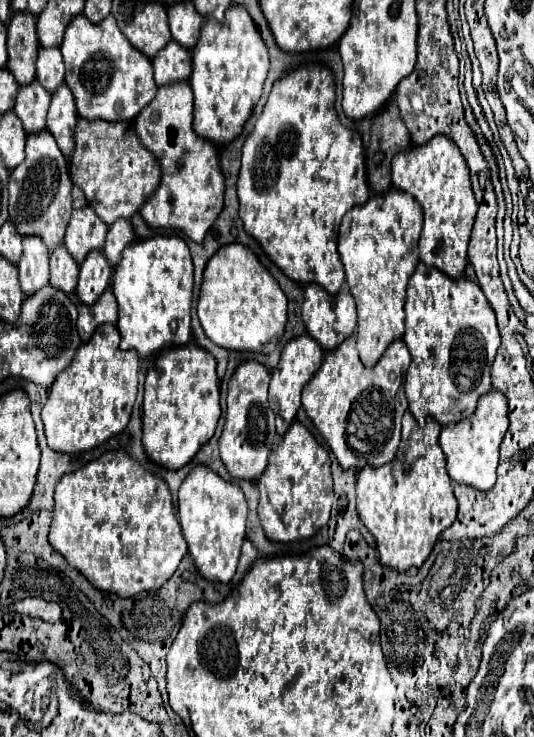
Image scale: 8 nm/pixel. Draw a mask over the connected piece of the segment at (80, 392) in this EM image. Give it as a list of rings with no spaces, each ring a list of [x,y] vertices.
[[[103,324],[95,330],[93,338],[77,350],[73,362],[57,376],[57,382],[49,388],[49,400],[41,412],[47,444],[51,450],[57,450],[61,454],[75,454],[83,450],[91,450],[111,436],[117,436],[129,422],[135,396],[137,396],[137,372],[139,372],[139,356],[133,350],[123,352],[119,348],[121,336],[117,332],[115,324]]]

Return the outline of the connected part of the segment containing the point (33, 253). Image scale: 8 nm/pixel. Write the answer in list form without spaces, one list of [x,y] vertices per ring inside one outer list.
[[[37,236],[23,238],[23,254],[17,264],[19,282],[25,296],[49,284],[49,250]]]

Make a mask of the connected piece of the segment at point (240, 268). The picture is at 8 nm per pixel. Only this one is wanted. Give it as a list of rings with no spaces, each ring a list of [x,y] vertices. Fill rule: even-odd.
[[[229,244],[207,262],[197,314],[207,338],[217,346],[235,352],[269,354],[285,332],[287,296],[247,246]]]

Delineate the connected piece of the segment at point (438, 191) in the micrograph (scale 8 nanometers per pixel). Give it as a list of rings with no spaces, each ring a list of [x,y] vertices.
[[[433,136],[421,146],[411,146],[393,158],[391,176],[393,186],[411,194],[423,208],[423,232],[419,240],[421,262],[451,278],[461,278],[467,266],[467,244],[477,214],[477,202],[471,190],[469,166],[457,144],[447,136]]]

